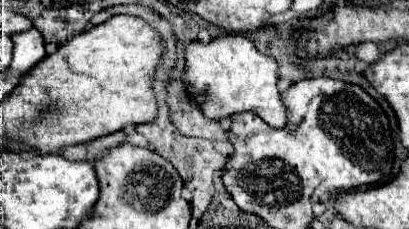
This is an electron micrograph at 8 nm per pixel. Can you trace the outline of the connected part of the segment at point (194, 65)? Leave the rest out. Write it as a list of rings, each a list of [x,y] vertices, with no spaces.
[[[220,36],[214,38],[212,42],[204,44],[204,42],[190,42],[186,48],[186,72],[184,72],[184,82],[188,84],[188,92],[192,94],[194,102],[200,104],[202,112],[206,118],[210,120],[222,120],[222,118],[230,118],[232,114],[240,114],[240,112],[254,112],[258,114],[266,124],[270,124],[272,128],[284,128],[288,124],[288,108],[282,102],[282,94],[278,90],[278,60],[274,56],[266,56],[262,54],[256,44],[244,36]]]

